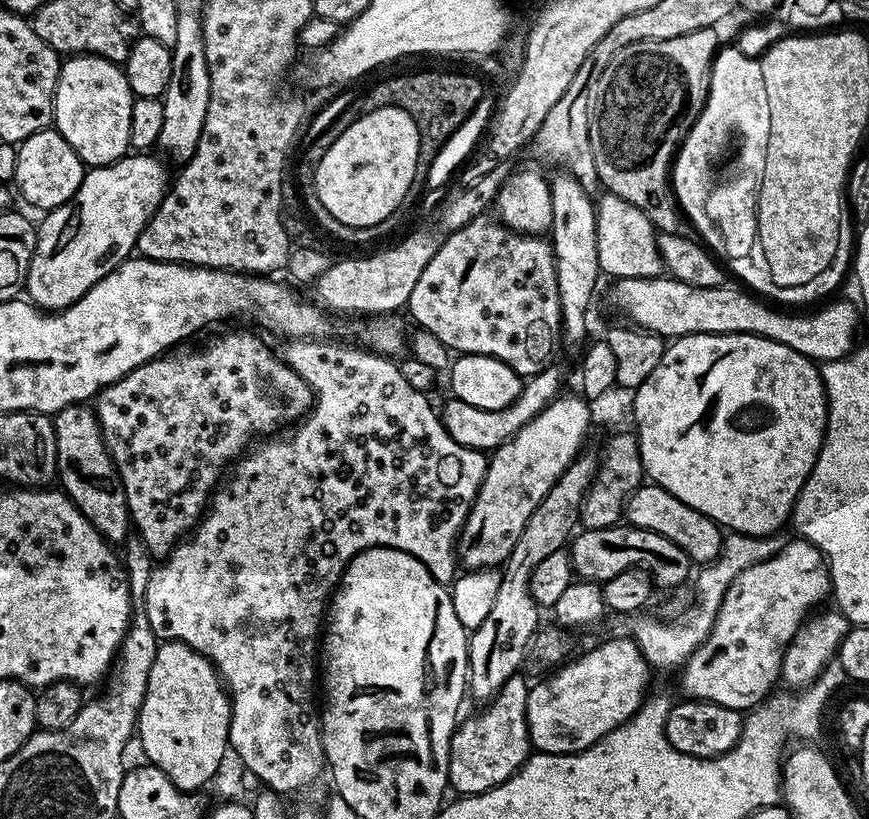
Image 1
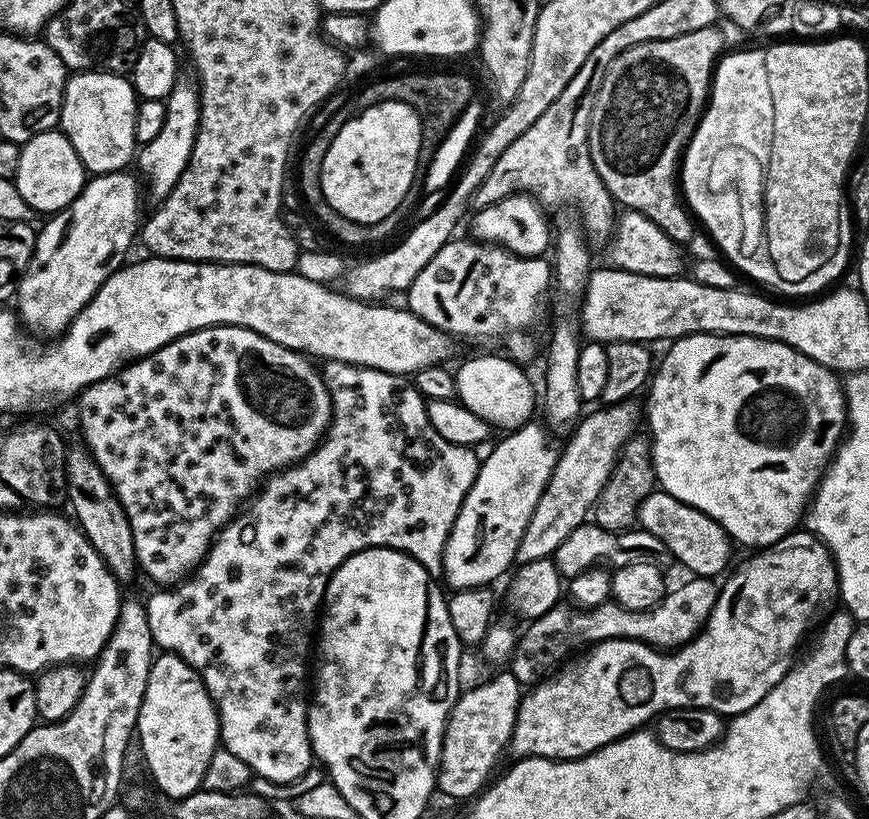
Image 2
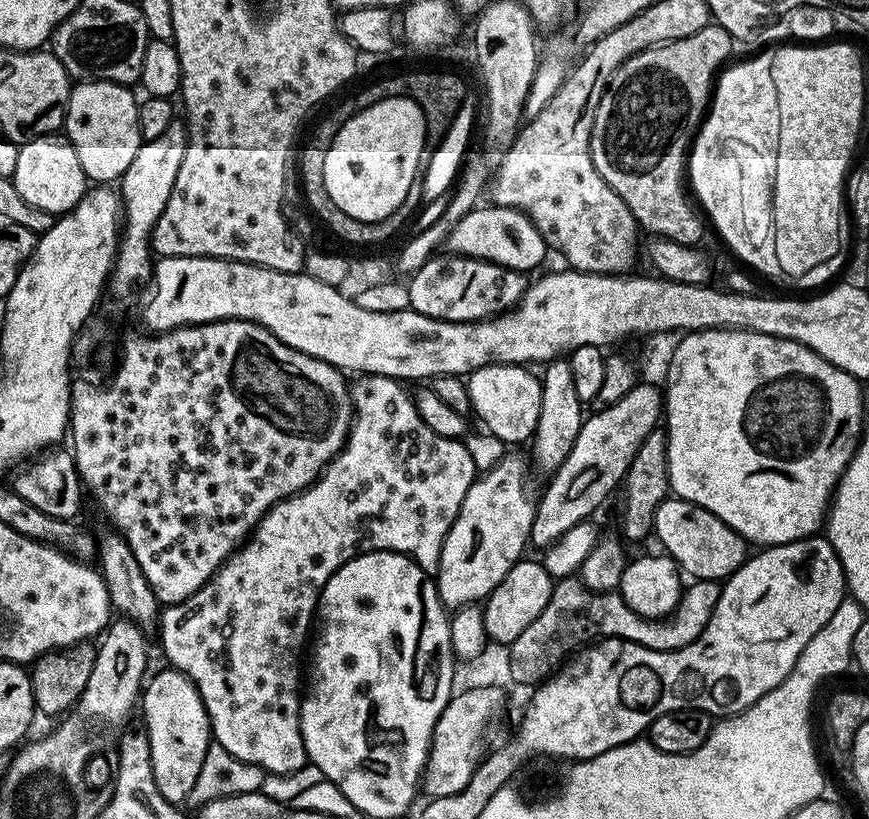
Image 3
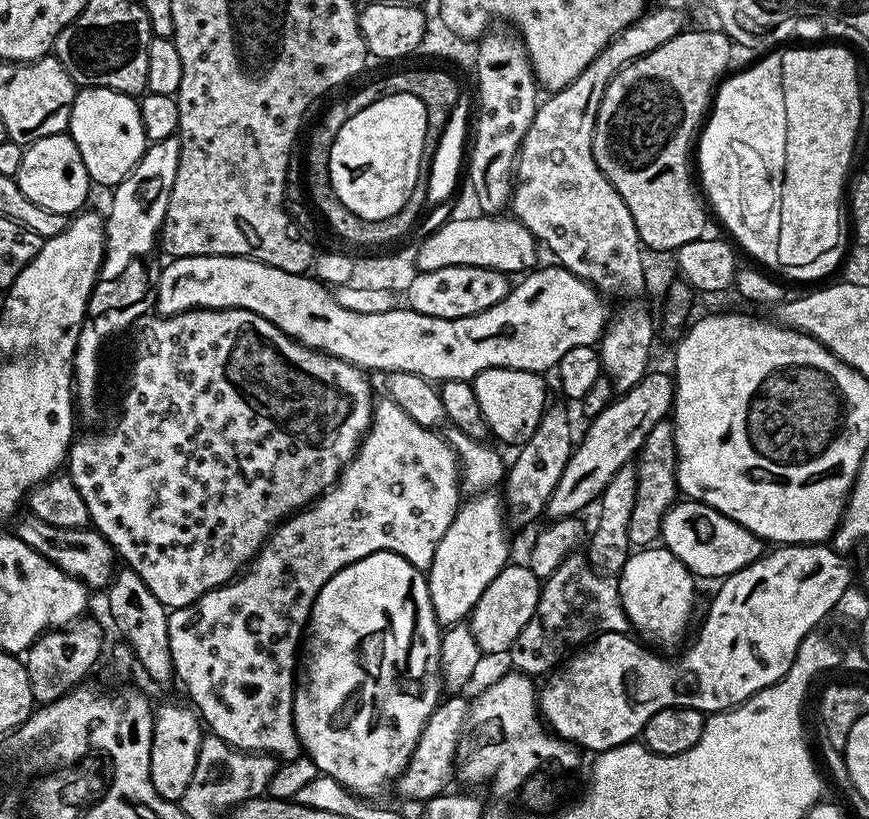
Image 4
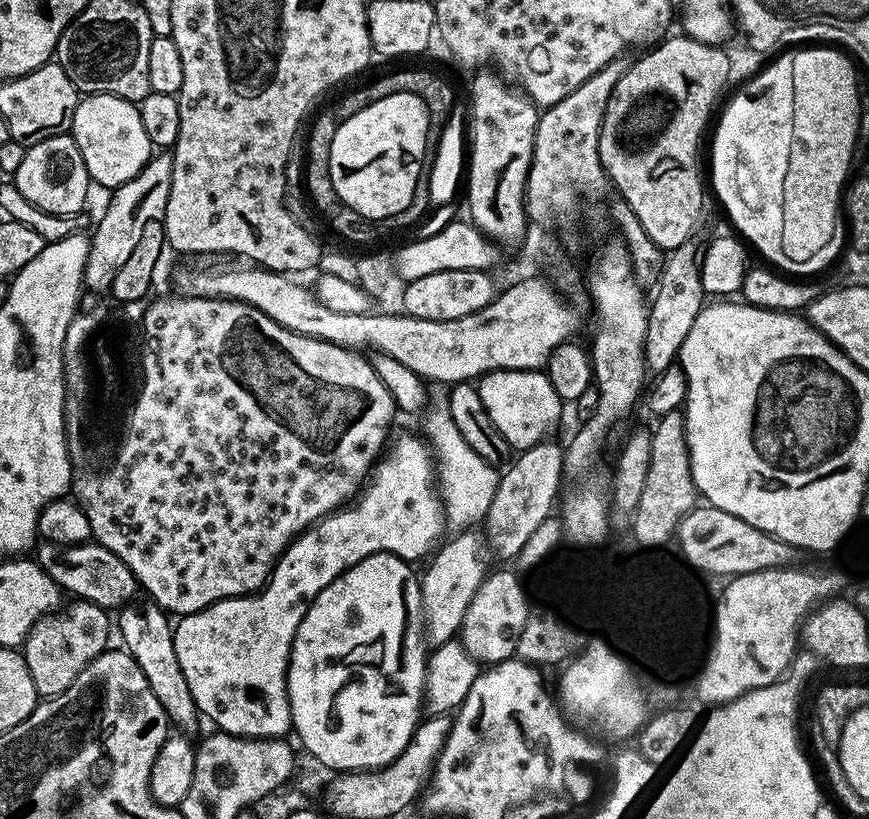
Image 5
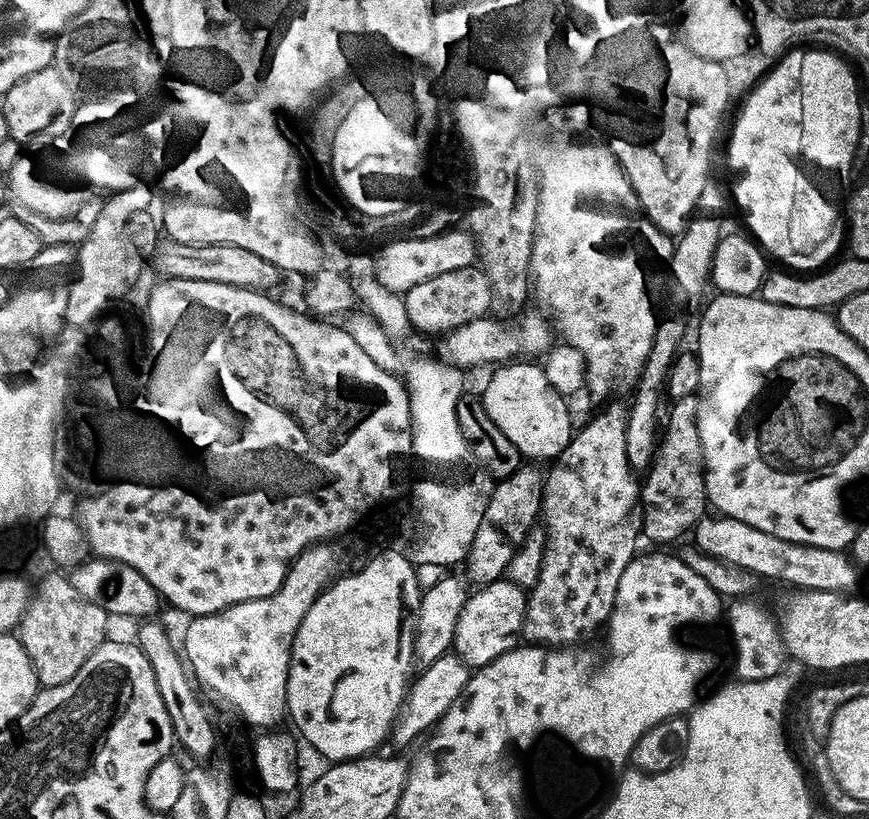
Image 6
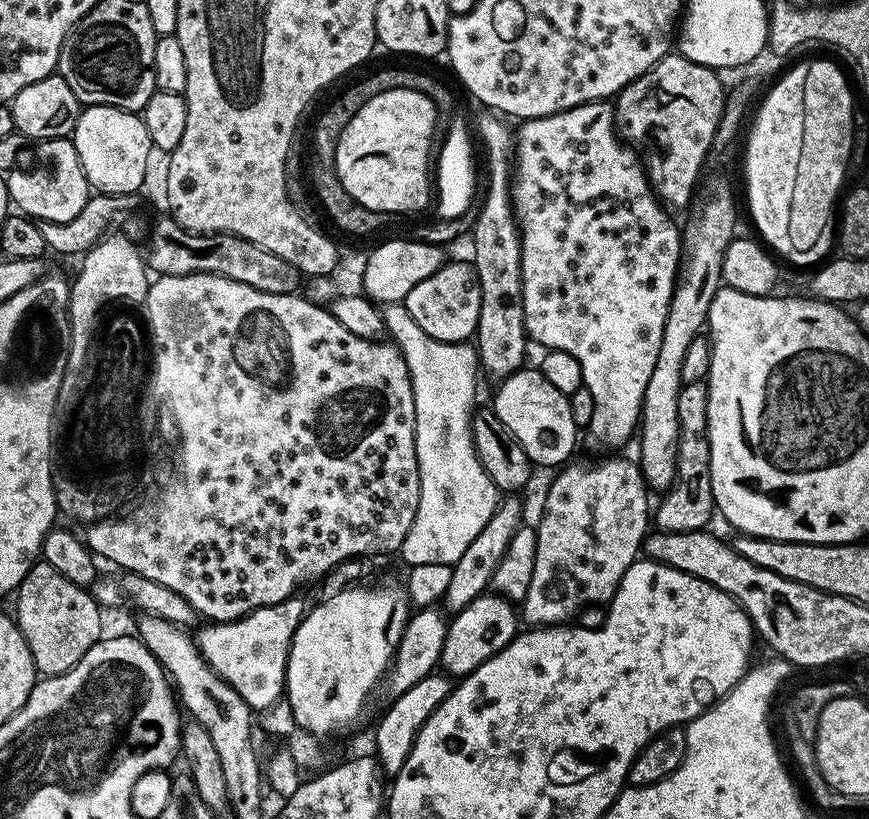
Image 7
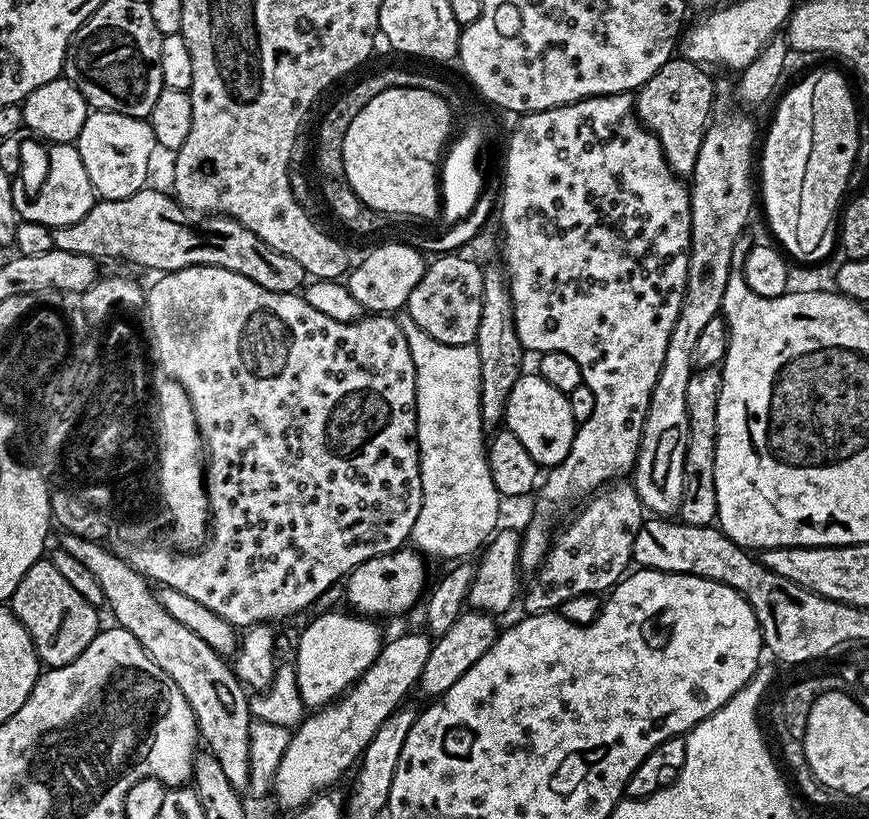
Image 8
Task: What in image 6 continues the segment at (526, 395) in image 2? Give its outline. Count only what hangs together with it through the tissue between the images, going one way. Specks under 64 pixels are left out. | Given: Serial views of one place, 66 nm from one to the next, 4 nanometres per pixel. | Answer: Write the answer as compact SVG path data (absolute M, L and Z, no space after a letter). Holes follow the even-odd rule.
M508 362L497 367L482 391L486 414L498 422L498 430L518 446L521 457L529 461L551 462L566 450L574 429L568 413L568 401L550 386L543 367L536 362Z

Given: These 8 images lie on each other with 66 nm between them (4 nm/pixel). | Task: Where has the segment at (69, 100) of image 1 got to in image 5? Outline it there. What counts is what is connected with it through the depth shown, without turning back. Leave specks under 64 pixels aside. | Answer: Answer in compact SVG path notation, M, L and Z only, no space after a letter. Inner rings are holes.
M88 94L74 110L70 135L86 162L86 170L107 190L121 188L138 175L154 155L146 126L142 126L139 107L133 101L110 94Z

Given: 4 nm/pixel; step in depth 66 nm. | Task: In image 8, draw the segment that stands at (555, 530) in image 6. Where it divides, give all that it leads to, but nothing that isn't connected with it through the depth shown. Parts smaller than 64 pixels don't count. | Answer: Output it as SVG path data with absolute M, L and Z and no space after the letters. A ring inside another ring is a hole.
M616 482L587 501L588 504L560 533L551 537L544 560L531 577L528 593L523 593L524 612L555 612L563 604L588 596L591 592L607 593L624 579L632 564L634 534L646 519L646 509L635 487Z

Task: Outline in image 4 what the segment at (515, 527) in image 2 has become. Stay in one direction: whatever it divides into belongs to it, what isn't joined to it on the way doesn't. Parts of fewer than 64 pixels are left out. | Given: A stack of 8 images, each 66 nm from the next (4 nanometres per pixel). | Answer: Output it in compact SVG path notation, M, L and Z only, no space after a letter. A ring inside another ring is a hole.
M489 490L473 495L472 500L465 499L456 512L454 522L450 522L450 530L442 534L442 542L438 542L438 550L434 550L434 562L426 570L430 602L434 606L434 614L441 626L459 624L471 617L478 598L482 598L482 590L498 578L498 574L510 562L508 556L508 532L506 527L505 501L495 491Z

